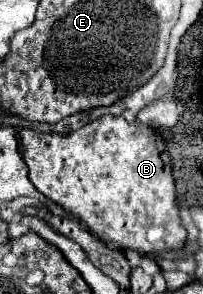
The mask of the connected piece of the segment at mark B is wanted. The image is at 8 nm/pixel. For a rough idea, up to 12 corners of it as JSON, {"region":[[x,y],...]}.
{"region":[[103,115],[21,131],[37,191],[103,243],[187,233],[151,127]]}

